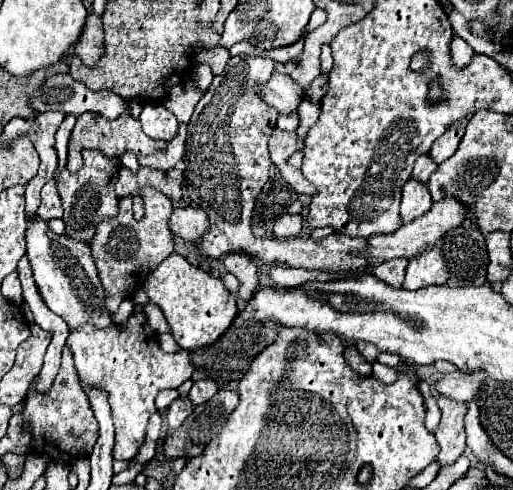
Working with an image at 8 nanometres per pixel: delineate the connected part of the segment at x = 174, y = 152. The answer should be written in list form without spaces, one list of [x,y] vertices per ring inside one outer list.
[[[180,123],[177,136],[167,144],[165,152],[155,152],[153,156],[139,156],[141,166],[149,168],[171,168],[181,162],[185,155],[185,138],[187,138],[187,124]]]

